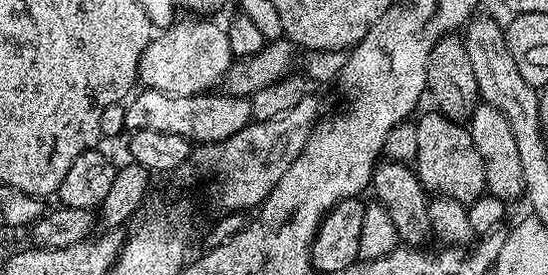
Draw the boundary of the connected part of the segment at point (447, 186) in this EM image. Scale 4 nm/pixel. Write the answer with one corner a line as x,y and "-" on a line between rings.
438,109
430,110
414,120
417,129
417,153
413,162
416,175
424,188
436,196
444,195
465,205
480,199
487,191
485,161
481,153
477,153
477,145
473,145
470,130
462,123
445,118

